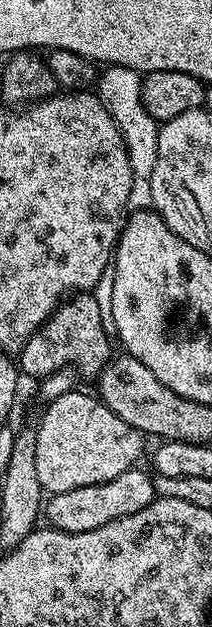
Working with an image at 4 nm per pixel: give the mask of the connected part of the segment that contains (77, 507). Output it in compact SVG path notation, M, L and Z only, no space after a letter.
M132 469L121 473L113 477L113 481L85 485L81 489L69 489L60 495L51 495L45 503L46 522L56 531L85 533L101 525L109 525L109 521L117 521L121 517L129 517L129 513L145 509L145 505L149 505L157 497L157 492L155 479L139 470Z

